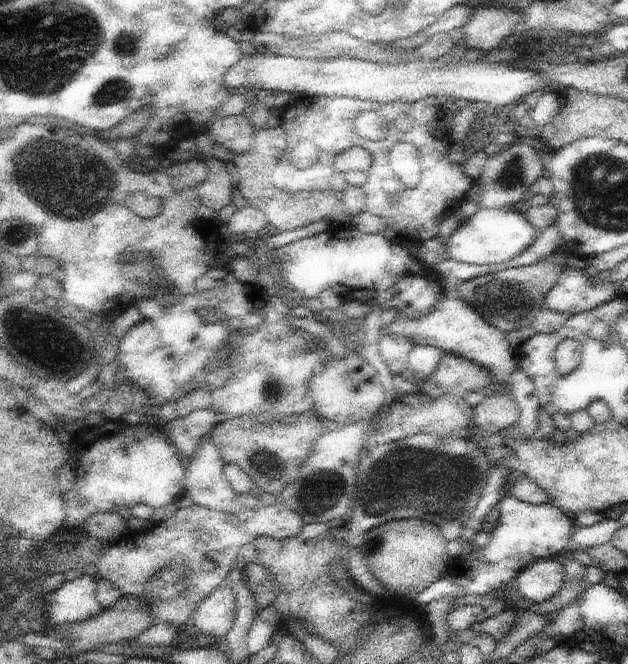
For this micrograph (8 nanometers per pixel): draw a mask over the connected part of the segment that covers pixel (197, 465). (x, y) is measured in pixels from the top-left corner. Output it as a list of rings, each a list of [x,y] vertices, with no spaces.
[[[210,437],[203,438],[199,450],[188,462],[186,495],[204,508],[236,513],[238,494],[224,474],[225,464]]]

